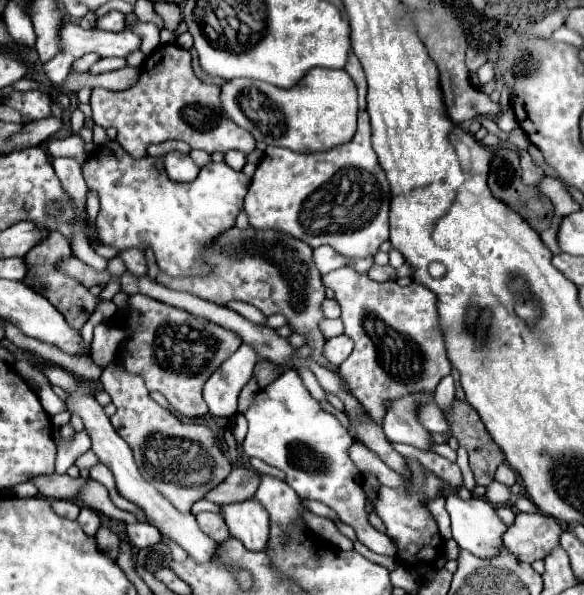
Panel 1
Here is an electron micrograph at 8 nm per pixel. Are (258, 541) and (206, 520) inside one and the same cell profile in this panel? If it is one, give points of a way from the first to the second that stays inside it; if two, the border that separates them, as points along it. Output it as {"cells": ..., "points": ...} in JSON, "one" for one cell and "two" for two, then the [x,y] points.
{"cells":"two","points":[[221,512],[222,517],[224,517],[226,525],[228,526],[231,536]]}

